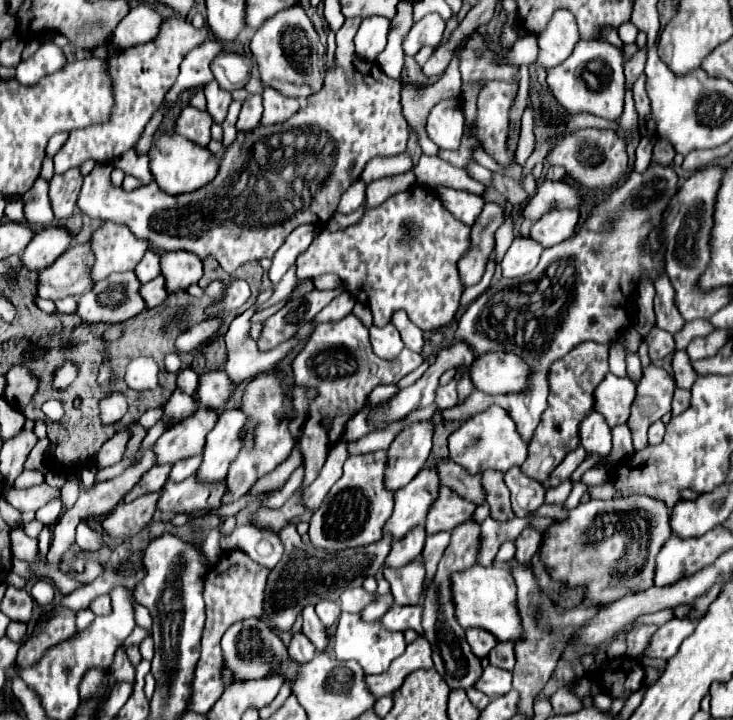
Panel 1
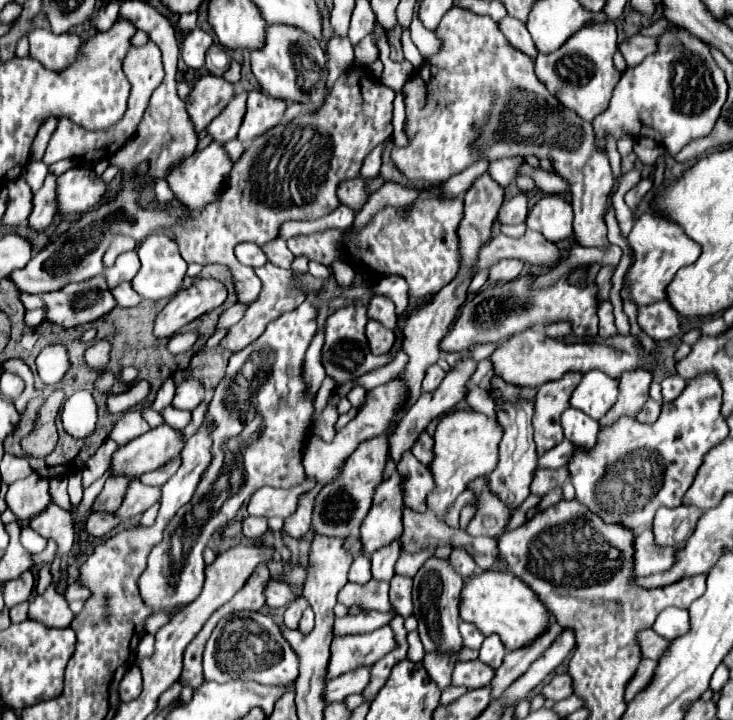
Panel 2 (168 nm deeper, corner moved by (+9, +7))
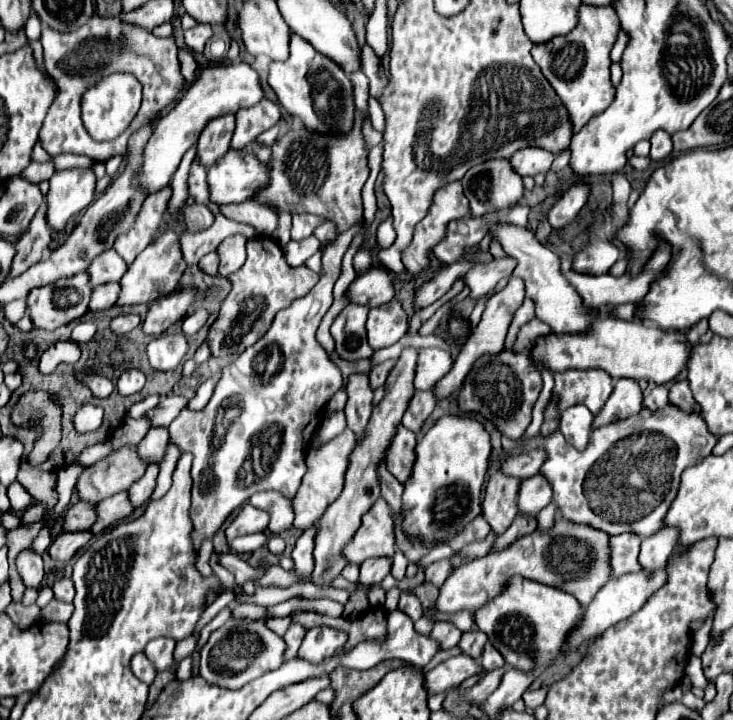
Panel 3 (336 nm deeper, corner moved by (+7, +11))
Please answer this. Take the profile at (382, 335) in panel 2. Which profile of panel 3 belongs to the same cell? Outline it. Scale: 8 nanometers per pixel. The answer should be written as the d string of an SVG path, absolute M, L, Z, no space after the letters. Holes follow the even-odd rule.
M392 300L380 308L370 310L368 322L368 342L374 350L396 344L408 332L408 316L398 300Z

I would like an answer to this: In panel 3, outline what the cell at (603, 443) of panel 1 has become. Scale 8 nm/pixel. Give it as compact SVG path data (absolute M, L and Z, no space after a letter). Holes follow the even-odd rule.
M586 406L566 408L560 418L560 432L572 446L582 450L582 448L586 448L586 444L590 440L592 420L594 420L594 414Z

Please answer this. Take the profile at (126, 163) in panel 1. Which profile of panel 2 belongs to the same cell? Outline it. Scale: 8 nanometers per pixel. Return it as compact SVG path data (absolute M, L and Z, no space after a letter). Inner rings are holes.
M158 180L156 182L156 196L160 202L170 202L170 200L176 200L176 194L172 194L174 190L170 188L170 184L164 184L164 180Z

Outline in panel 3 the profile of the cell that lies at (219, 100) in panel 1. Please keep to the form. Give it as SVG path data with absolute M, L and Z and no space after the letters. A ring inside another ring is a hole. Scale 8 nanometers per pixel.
M244 62L234 64L218 64L204 68L198 78L188 86L182 100L156 124L156 132L144 148L144 164L140 168L140 182L146 194L154 194L162 190L172 174L176 172L184 152L196 144L202 128L214 118L228 112L238 112L240 108L254 106L262 100L262 88L258 82L258 74Z

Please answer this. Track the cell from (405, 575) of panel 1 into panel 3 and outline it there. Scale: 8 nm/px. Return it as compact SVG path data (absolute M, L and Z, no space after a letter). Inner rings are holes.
M402 592L402 594L400 594L398 610L406 612L406 614L408 614L414 622L422 616L422 606L420 606L420 600L418 600L412 592Z

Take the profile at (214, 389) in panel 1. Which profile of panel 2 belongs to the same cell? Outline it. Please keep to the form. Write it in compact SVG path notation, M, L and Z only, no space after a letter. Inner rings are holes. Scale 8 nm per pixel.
M186 378L178 388L172 400L174 408L180 410L194 410L204 400L204 386L192 378Z

